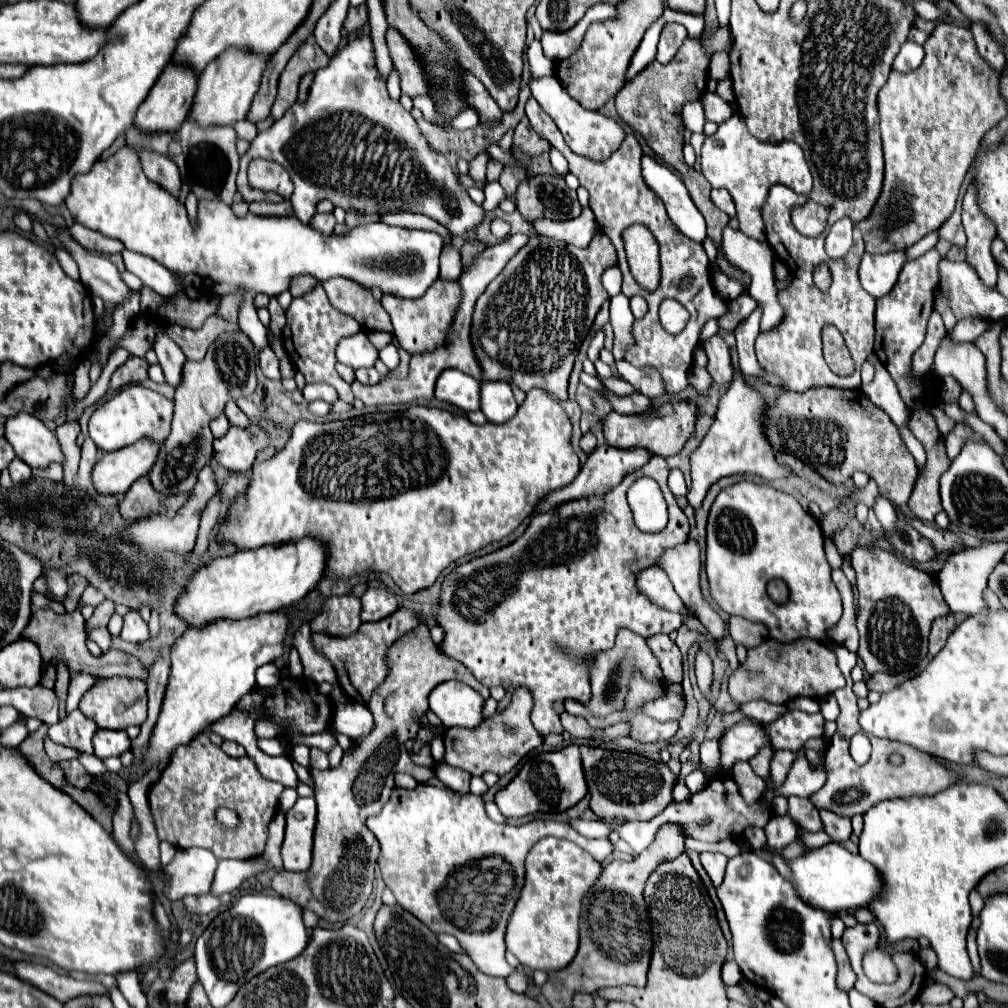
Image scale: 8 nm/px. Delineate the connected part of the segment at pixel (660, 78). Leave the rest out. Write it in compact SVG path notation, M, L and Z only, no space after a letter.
M710 26L704 32L704 36L696 38L696 40L688 36L684 40L680 52L674 56L674 60L670 64L662 66L658 62L652 62L634 80L624 84L624 88L616 94L616 110L618 110L620 118L626 124L630 124L632 130L636 130L638 134L644 136L648 146L654 150L654 154L664 158L672 168L676 168L680 172L692 202L696 204L696 208L702 212L702 216L706 220L708 238L716 244L718 250L722 250L722 230L726 228L730 218L712 204L712 200L710 200L712 186L708 184L708 180L704 180L704 176L700 176L700 172L692 170L682 158L684 126L680 124L680 108L684 102L700 98L700 84L706 84L706 80L708 80L706 68L708 68L710 56L714 52L730 52L732 40L734 38L732 38L732 32L728 26Z

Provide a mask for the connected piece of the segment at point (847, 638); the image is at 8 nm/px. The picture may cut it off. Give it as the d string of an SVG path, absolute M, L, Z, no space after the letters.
M834 570L832 578L836 580L836 588L840 590L842 596L842 604L844 604L844 614L840 618L840 624L830 632L830 638L840 644L846 646L850 652L858 650L858 628L856 628L856 610L854 610L854 594L852 588L848 584L848 578L844 576L842 570Z

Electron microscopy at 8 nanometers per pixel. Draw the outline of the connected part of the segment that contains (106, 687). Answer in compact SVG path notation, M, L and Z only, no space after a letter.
M100 678L80 700L84 716L94 720L100 728L126 730L130 724L140 726L146 720L146 682L138 678Z

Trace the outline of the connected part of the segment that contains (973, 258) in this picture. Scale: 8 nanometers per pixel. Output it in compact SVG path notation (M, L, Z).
M970 184L964 194L962 222L966 228L966 236L968 236L968 244L966 244L968 264L972 264L976 272L980 272L980 278L988 286L994 286L996 284L996 264L994 264L994 258L990 256L990 244L996 236L996 226L980 210L974 184Z

